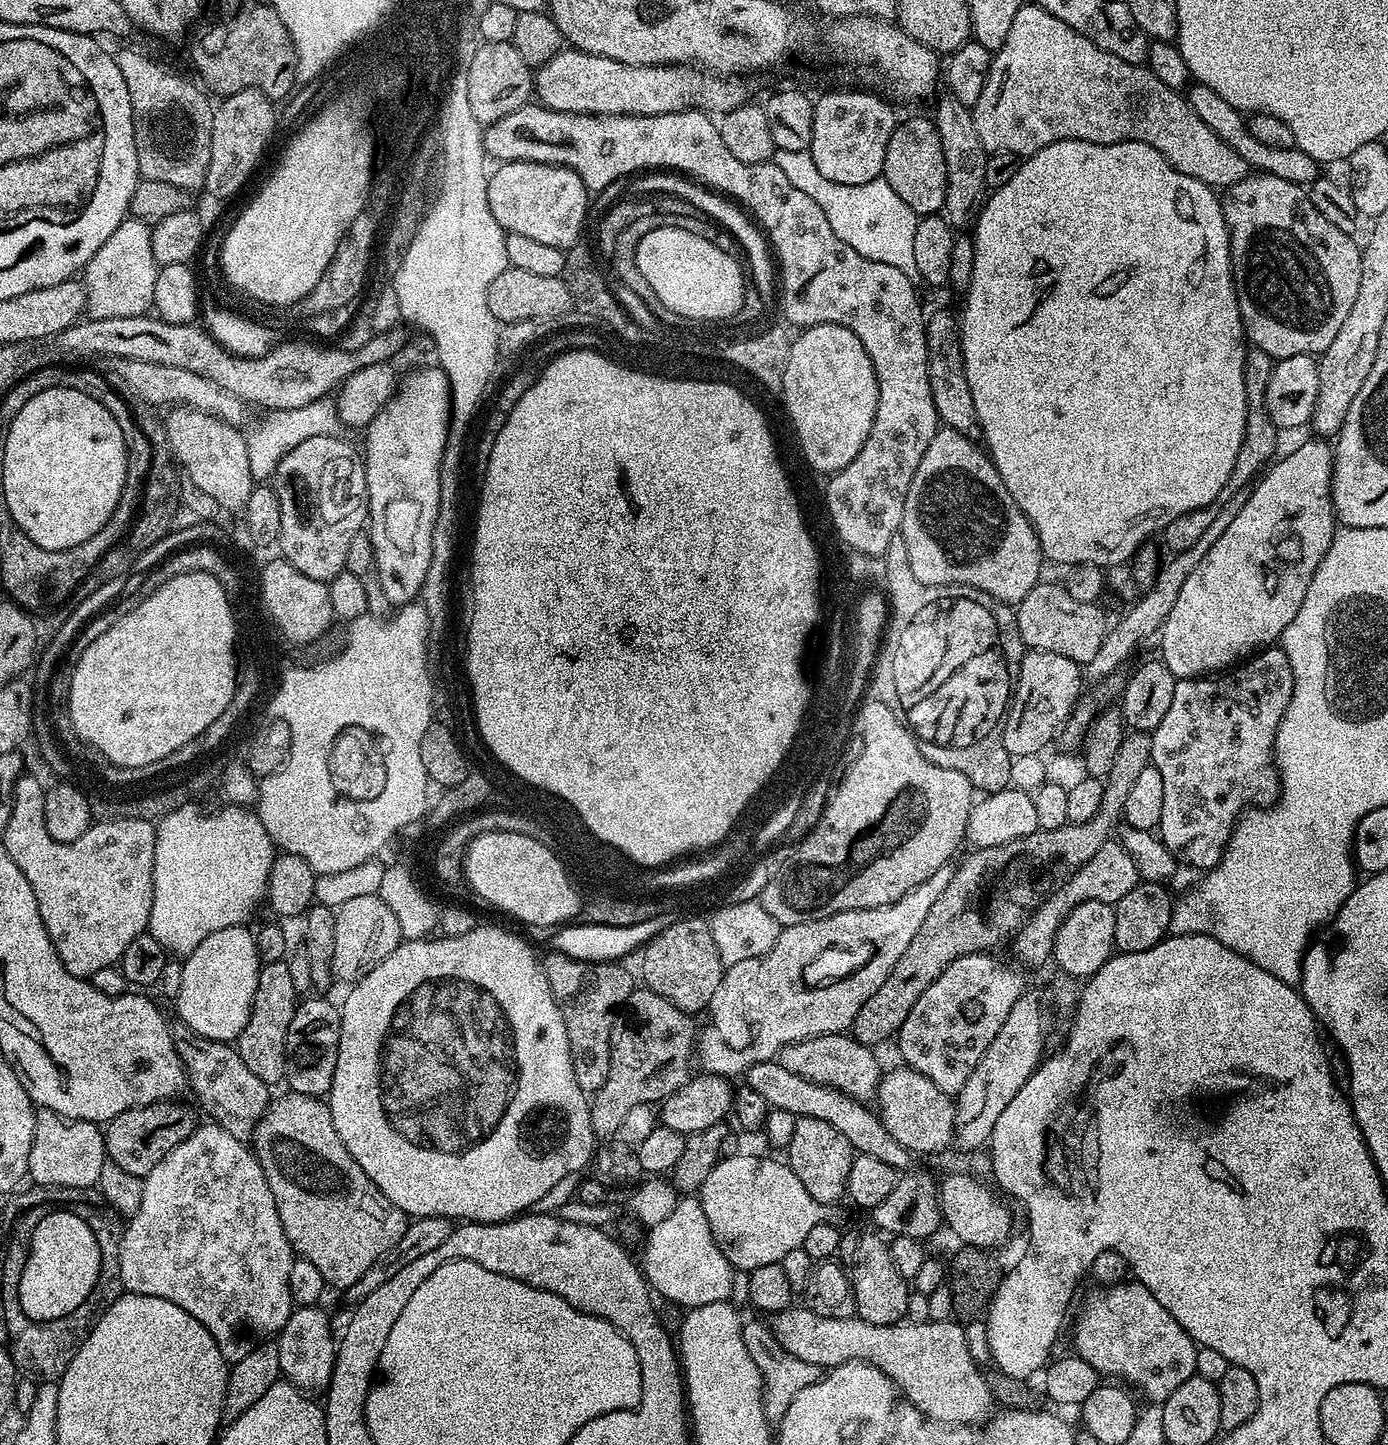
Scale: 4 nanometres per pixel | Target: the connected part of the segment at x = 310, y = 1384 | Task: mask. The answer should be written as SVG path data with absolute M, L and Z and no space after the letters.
M313 1306L311 1308L297 1307L286 1322L286 1326L282 1326L282 1330L275 1337L274 1343L278 1346L278 1362L280 1363L280 1371L283 1379L294 1387L301 1389L309 1394L316 1394L316 1391L327 1389L332 1371L334 1370L334 1362L336 1361L337 1337L332 1336L332 1324L328 1321L328 1316L323 1312L323 1307Z

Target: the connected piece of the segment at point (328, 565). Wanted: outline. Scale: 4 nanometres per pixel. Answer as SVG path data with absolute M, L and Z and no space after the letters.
M339 435L306 438L299 446L294 446L282 462L278 462L276 471L270 480L278 494L278 506L282 506L282 530L278 541L279 555L290 562L296 570L302 570L308 578L330 581L344 571L346 553L354 534L365 527L368 518L368 483L364 473L364 461L361 453L356 452L340 440Z

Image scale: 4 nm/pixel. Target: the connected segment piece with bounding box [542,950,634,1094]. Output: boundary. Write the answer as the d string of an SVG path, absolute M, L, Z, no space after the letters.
M555 950L549 951L549 953L548 957L543 957L542 967L546 974L546 982L550 982L554 1002L562 1014L562 1022L566 1022L566 1038L570 1042L570 1054L574 1062L574 1078L578 1078L578 1086L585 1094L594 1094L602 1086L602 1082L606 1082L606 1078L610 1074L612 1028L616 1024L618 1013L630 998L634 987L634 976L620 962L580 961Z

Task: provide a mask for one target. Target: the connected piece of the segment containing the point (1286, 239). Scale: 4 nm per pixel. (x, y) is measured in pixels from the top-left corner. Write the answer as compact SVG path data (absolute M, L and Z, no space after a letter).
M1250 174L1242 182L1238 182L1232 188L1223 193L1222 203L1224 206L1224 221L1228 227L1228 239L1232 246L1232 278L1236 282L1236 287L1240 297L1240 313L1244 319L1244 334L1247 343L1253 348L1262 350L1267 356L1271 356L1273 361L1285 360L1294 354L1323 354L1334 342L1338 335L1338 329L1342 327L1342 322L1346 322L1346 314L1354 307L1354 298L1358 294L1358 282L1362 282L1362 258L1360 257L1362 248L1351 235L1328 220L1323 211L1316 209L1316 204L1307 196L1305 189L1294 182L1286 182L1283 178L1274 178L1274 174Z

